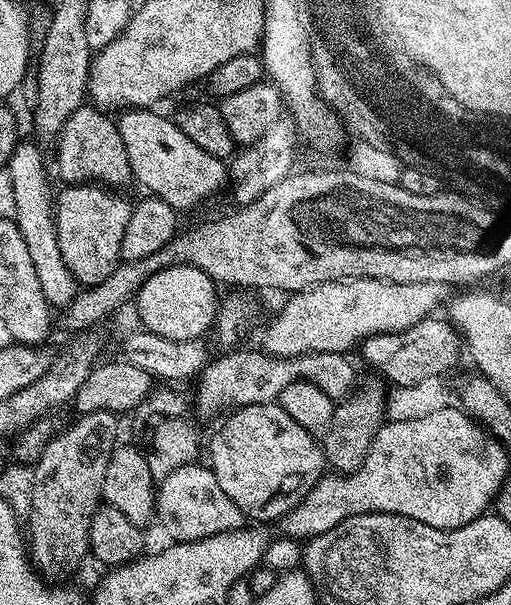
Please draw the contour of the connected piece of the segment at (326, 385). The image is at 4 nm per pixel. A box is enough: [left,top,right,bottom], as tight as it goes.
[196,349,355,419]

